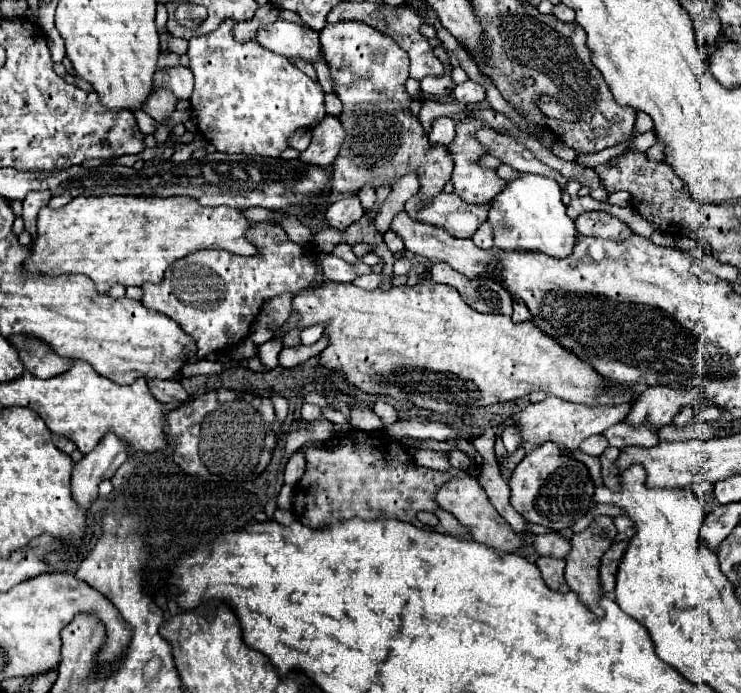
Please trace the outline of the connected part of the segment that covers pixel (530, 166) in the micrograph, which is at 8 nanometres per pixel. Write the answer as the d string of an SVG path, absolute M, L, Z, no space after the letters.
M480 127L476 131L476 139L478 139L478 143L482 143L482 147L486 147L488 155L498 157L502 163L510 165L512 169L548 175L548 177L554 177L562 189L566 187L566 179L558 171L540 163L524 145L520 145L510 135L502 135L502 133L494 131L492 127Z

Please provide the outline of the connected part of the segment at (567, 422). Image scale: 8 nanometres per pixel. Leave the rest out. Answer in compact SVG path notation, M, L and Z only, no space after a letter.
M548 395L544 401L540 403L532 403L526 409L522 409L520 413L514 415L516 425L520 427L520 435L522 441L530 441L530 443L544 443L544 441L554 441L558 443L558 447L562 451L574 451L578 449L578 445L590 437L590 435L598 435L604 433L608 427L612 427L618 421L624 421L628 411L630 411L632 403L624 403L624 405L576 405L576 403L564 403L562 399Z

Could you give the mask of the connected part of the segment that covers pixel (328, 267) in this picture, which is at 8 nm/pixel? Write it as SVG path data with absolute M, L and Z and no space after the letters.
M326 253L322 255L322 273L324 273L324 279L328 281L352 281L358 275L372 273L372 268L362 261L358 261L356 265L350 265L344 259L338 259L336 255Z

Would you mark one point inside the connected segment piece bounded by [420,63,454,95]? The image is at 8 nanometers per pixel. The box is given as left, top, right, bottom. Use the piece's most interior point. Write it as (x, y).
(436, 85)

